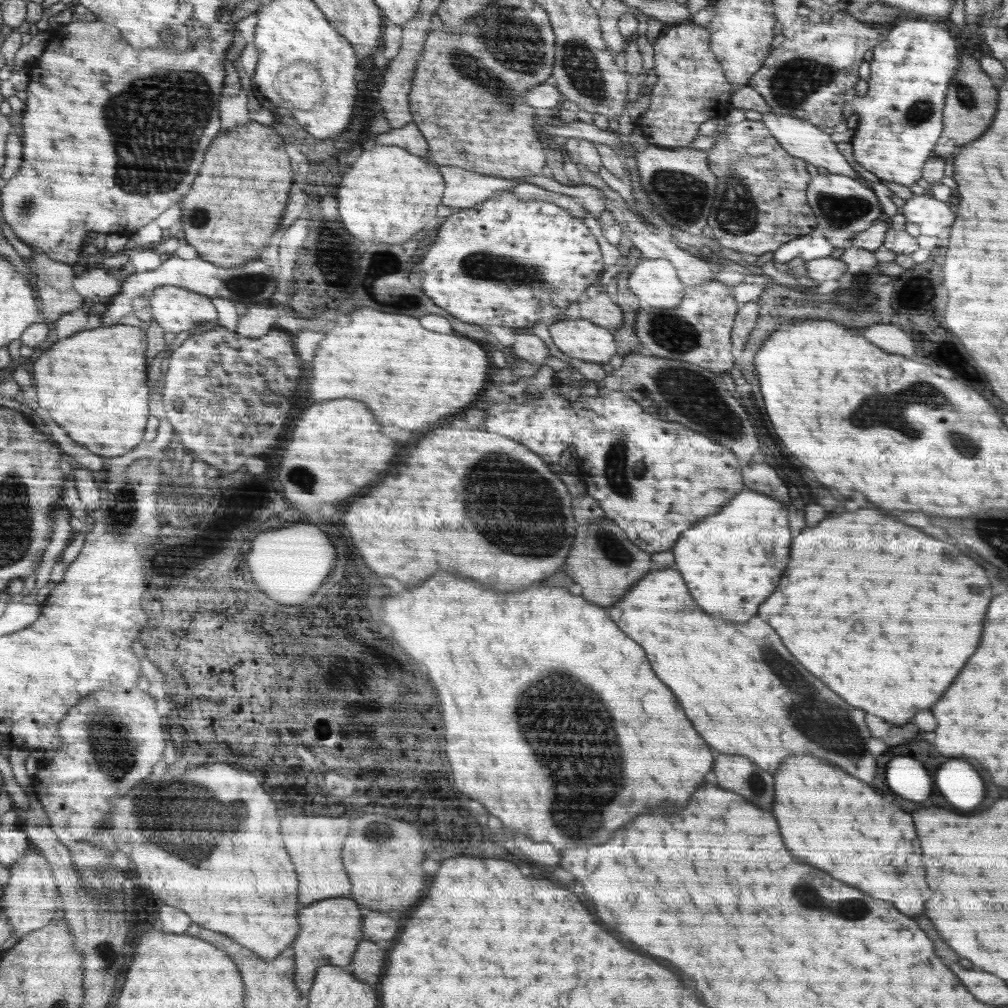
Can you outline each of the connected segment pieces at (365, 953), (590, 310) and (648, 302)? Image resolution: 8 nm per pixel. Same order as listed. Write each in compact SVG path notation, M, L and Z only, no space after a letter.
M360 942L350 968L352 968L352 972L356 972L356 976L360 976L360 980L376 984L380 980L384 958L386 958L386 952L380 950L378 944Z
M600 291L593 297L579 301L580 318L592 321L608 330L617 330L623 325L623 309L608 293Z
M648 258L640 262L628 278L628 284L641 305L652 308L678 307L686 294L677 268L666 258Z

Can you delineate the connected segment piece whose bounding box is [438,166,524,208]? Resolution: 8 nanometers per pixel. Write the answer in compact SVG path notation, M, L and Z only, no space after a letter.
M438 166L447 180L443 204L452 208L472 208L495 194L524 182L521 178L500 178L490 174L476 174L457 166Z

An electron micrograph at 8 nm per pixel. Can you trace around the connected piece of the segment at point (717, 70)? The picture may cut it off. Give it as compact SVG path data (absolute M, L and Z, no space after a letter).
M694 22L676 24L656 39L653 48L658 80L652 87L648 110L634 123L650 146L688 147L702 122L728 113L733 86L711 51L711 33L706 27Z

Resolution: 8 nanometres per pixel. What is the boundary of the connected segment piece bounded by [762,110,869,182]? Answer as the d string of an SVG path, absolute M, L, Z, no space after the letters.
M773 110L770 113L763 114L762 122L770 129L771 135L792 156L807 160L816 167L823 166L830 173L844 174L854 180L868 182L869 177L862 170L854 168L851 162L847 160L847 157L839 151L838 144L830 139L831 132L828 130L820 129L817 125L813 125L811 121L802 120L799 117L788 114L778 114L777 112L773 112Z

